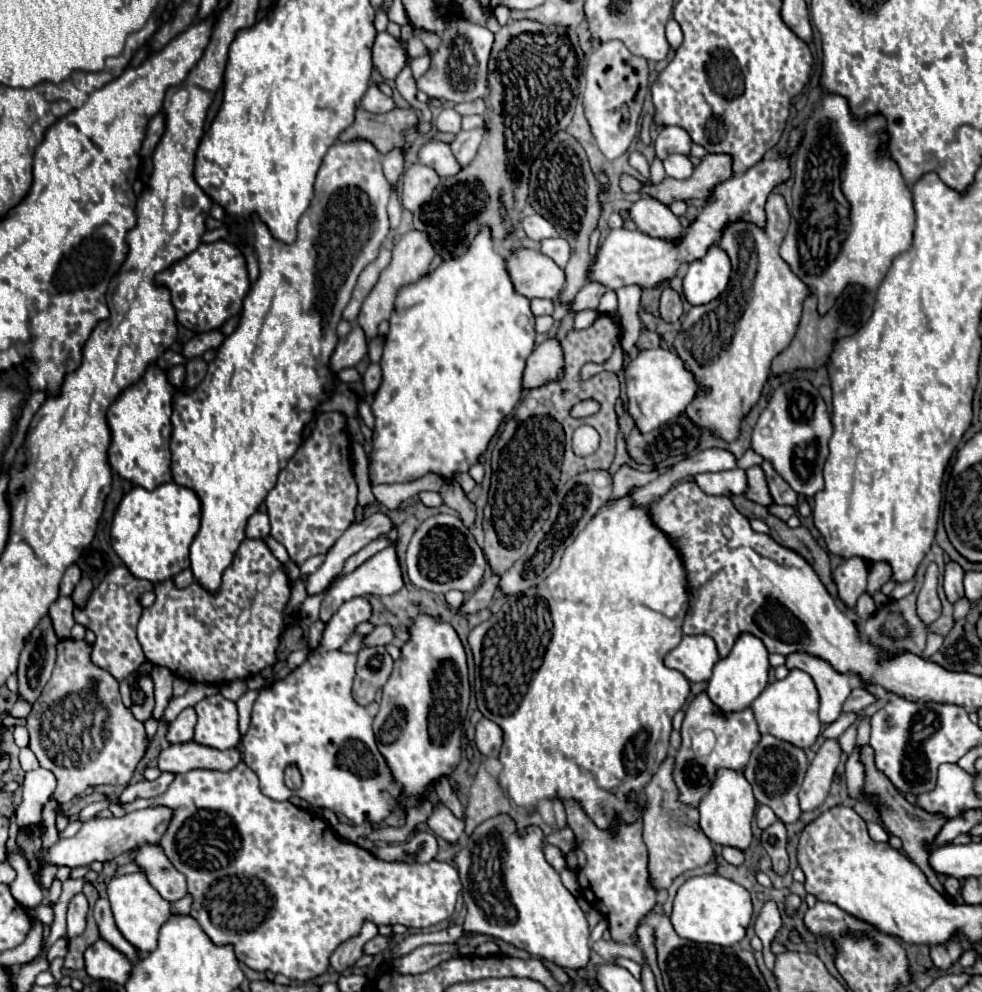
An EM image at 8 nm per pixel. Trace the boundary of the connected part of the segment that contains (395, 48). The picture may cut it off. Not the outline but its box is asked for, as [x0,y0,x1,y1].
[373,32,407,78]

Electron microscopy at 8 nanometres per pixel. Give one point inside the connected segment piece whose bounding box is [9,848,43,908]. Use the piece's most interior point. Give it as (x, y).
(24, 889)

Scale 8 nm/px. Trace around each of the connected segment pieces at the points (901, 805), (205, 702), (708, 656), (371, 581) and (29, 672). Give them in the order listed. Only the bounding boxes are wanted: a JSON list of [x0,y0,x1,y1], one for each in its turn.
[[861,746,953,902],[195,694,239,750],[665,636,719,682],[321,546,403,622],[19,616,57,704]]

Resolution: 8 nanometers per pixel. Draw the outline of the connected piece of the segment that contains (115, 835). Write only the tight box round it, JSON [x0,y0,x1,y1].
[37,806,169,870]

